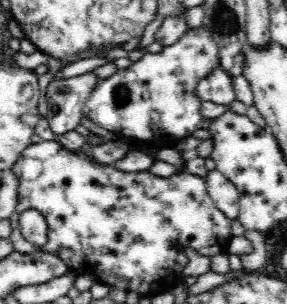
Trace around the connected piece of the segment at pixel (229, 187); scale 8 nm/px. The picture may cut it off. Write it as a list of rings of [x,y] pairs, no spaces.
[[[210,170],[205,176],[208,194],[227,218],[239,215],[239,192],[236,185],[230,182],[219,170]]]

